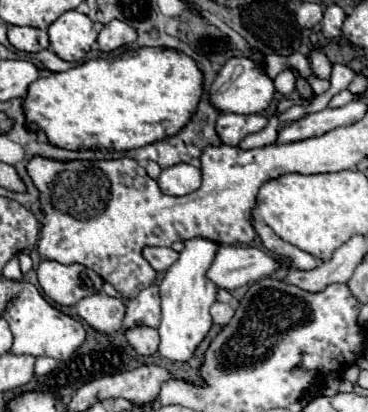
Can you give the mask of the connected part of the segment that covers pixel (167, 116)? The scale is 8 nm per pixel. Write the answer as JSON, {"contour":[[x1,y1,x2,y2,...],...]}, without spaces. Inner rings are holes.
{"contour":[[139,47,127,49,113,59,91,59,69,71,51,73,49,77,39,77,29,85,23,99,25,125,31,131,43,131,47,141,63,149,113,149,129,151,137,149,165,137,175,135,187,117,195,111,203,91,203,75,197,63,175,49]]}

